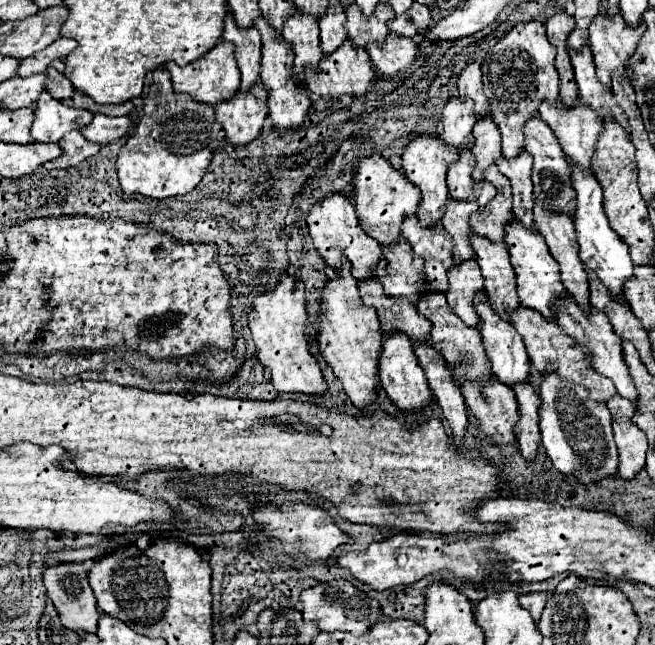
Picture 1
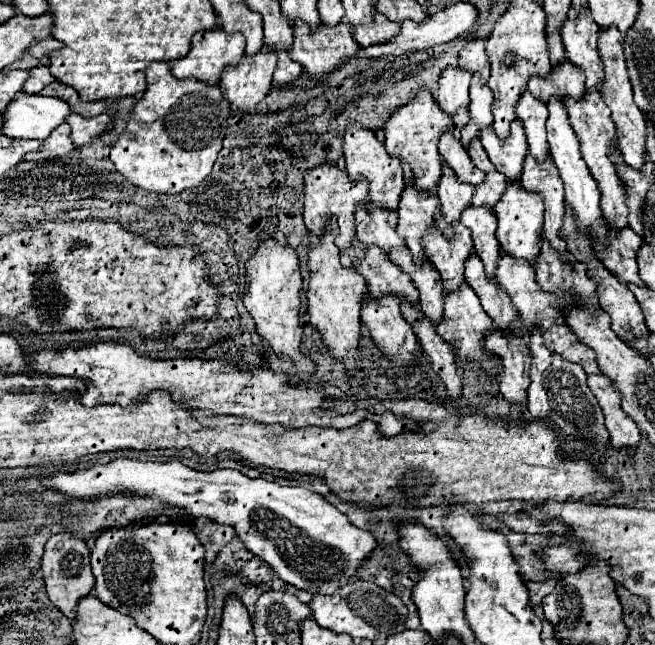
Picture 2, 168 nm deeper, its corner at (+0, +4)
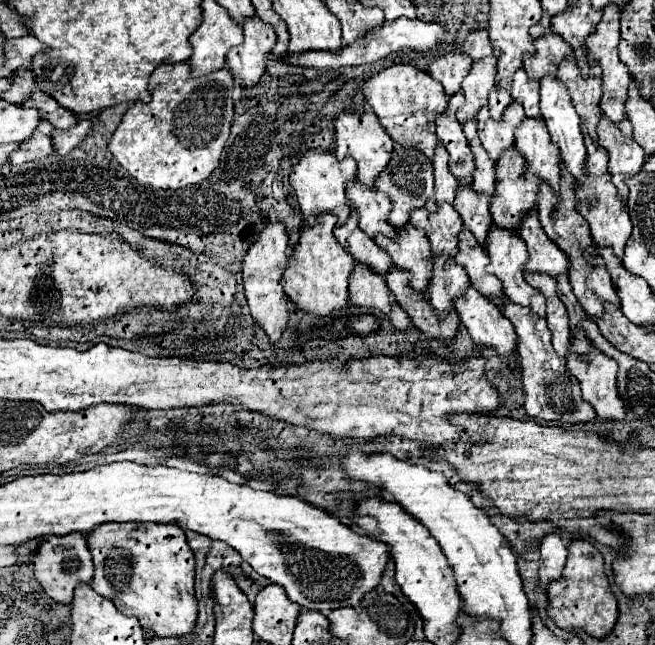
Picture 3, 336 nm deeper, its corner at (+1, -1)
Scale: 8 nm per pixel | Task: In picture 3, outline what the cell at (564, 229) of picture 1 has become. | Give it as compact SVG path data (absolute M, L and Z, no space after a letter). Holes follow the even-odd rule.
M525 119L515 133L515 149L525 157L529 175L537 175L559 197L561 157L541 119Z

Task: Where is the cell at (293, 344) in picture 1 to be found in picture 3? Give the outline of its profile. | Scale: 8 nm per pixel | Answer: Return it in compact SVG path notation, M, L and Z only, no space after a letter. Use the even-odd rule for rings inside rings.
M267 223L259 233L257 243L253 243L243 259L243 289L251 309L253 319L263 327L271 343L277 343L287 327L289 311L287 311L287 297L281 289L281 277L285 267L289 265L289 239L283 223Z

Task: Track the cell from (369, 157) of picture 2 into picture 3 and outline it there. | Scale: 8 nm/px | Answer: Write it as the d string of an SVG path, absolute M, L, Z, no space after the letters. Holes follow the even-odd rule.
M367 109L367 111L341 113L341 115L337 115L335 117L335 143L337 143L337 151L335 151L337 159L353 157L357 161L357 167L359 167L357 179L363 185L375 187L377 177L381 177L381 173L385 171L385 167L389 165L389 157L393 153L393 141L383 131L383 127L377 121L375 113L371 109Z

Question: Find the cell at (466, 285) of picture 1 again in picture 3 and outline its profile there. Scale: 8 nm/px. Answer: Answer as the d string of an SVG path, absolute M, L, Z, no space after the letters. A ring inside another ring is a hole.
M441 205L435 213L427 213L425 209L415 209L411 213L409 223L425 231L435 255L447 257L449 261L455 259L463 221L459 213L453 209L453 205Z

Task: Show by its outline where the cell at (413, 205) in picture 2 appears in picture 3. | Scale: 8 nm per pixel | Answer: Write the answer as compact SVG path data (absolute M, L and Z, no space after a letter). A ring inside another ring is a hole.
M395 145L393 149L393 157L389 161L389 167L383 171L383 175L377 179L377 191L383 191L389 195L393 209L387 217L389 225L393 225L393 229L403 229L409 223L409 215L415 209L421 209L435 193L435 185L433 185L433 165L429 163L429 159L417 151L417 149L405 149L401 145Z

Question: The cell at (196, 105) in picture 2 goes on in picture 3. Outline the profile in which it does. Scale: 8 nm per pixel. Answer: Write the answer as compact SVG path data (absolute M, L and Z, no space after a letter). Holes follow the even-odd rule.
M187 63L159 65L149 79L149 93L153 99L149 103L137 101L133 107L129 107L121 125L117 127L117 131L109 141L109 151L119 161L119 165L129 171L131 177L149 187L175 191L187 185L201 183L219 165L223 145L229 139L229 127L233 121L231 89L233 89L233 77L227 69L219 69L203 77L189 77Z

